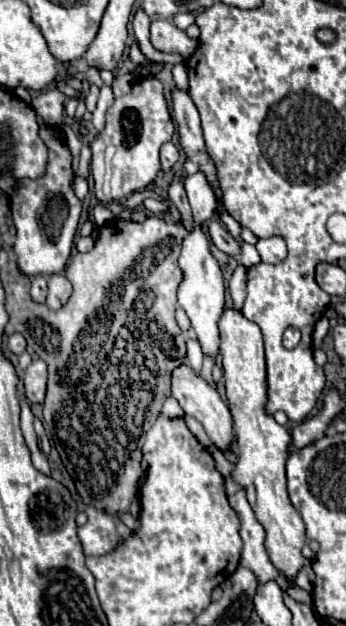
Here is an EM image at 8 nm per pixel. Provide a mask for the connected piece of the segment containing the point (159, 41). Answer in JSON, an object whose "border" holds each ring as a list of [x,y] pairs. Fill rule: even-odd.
{"border":[[[159,19],[151,23],[151,43],[157,51],[163,53],[181,53],[185,59],[197,47],[197,41],[189,39],[181,29],[177,29],[171,21]]]}

